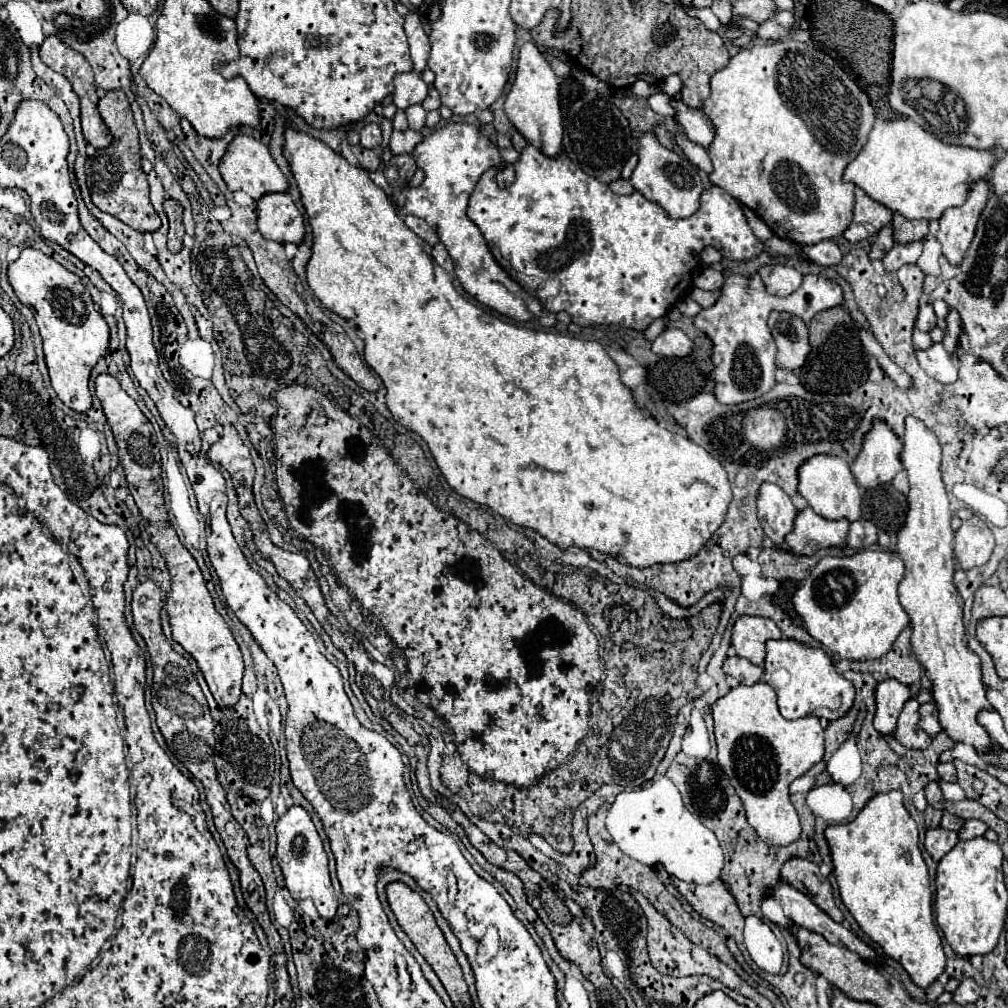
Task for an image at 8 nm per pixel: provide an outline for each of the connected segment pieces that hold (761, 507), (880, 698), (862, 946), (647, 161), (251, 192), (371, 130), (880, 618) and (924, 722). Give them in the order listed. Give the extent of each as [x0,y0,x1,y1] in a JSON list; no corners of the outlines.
[[758,482,798,544],[874,678,910,734],[772,882,876,962],[630,134,704,218],[220,134,288,200],[360,124,382,148],[792,550,910,660],[920,702,942,738]]

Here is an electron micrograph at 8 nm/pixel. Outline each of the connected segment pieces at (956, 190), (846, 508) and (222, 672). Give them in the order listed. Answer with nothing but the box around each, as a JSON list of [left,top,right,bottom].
[[844,120,996,220],[798,454,862,522],[146,520,244,706]]

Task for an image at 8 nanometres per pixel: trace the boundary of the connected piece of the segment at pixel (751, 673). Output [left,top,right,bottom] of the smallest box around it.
[722,656,764,686]

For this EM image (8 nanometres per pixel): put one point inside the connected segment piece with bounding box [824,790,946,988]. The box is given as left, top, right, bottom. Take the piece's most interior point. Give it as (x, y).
(883, 880)

